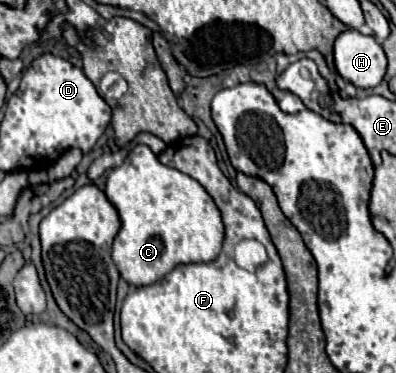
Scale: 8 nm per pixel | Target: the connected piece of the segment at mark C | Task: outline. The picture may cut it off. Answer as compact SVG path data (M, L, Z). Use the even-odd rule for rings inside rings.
M135 146L125 162L109 172L105 194L121 216L113 262L127 284L149 286L179 264L211 262L219 256L223 222L213 198L191 176L163 166L147 146Z

